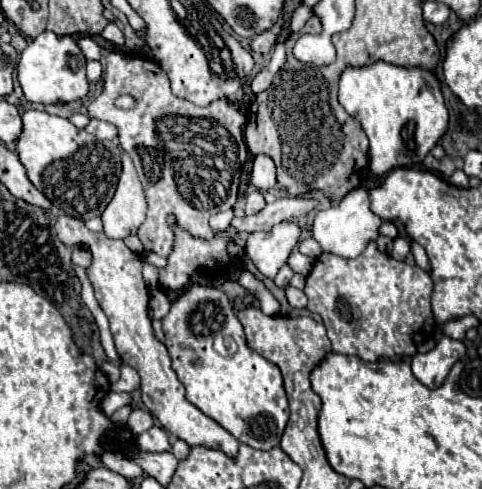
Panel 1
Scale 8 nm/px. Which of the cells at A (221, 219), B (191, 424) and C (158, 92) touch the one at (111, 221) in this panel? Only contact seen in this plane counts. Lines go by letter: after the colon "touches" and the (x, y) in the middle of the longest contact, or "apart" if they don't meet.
A: apart
B: touches (111, 237)
C: touches (140, 183)

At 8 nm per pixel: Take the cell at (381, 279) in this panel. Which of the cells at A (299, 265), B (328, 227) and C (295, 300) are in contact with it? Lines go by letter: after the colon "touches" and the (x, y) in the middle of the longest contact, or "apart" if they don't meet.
A: touches (311, 267)
B: touches (347, 257)
C: touches (307, 299)

